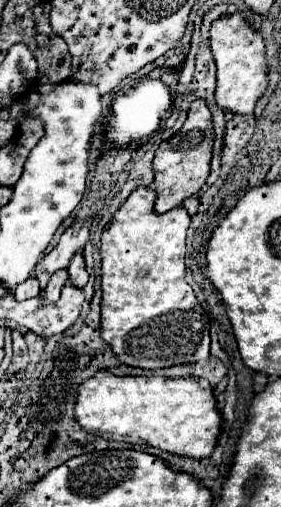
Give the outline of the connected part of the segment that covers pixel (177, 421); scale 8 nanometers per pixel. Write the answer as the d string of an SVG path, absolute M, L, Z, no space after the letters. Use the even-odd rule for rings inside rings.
M97 371L81 383L75 417L83 429L103 439L153 445L193 459L213 453L223 427L223 415L217 409L213 389L197 377L117 377L111 371Z

